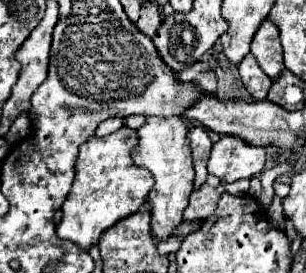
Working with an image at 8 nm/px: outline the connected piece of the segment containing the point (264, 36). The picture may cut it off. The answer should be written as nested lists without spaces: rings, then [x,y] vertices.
[[[267,18],[259,30],[255,32],[255,38],[251,42],[251,54],[257,58],[259,66],[269,78],[277,78],[283,72],[283,50],[279,42],[279,28]]]

